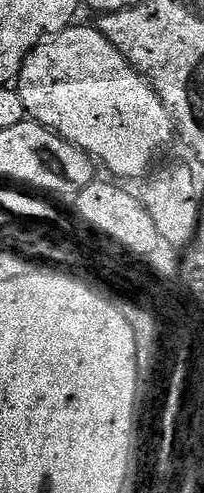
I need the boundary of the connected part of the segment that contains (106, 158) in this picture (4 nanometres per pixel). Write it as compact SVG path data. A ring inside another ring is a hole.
M78 27L65 28L58 35L37 44L26 55L16 81L20 98L24 98L26 115L85 150L101 167L103 164L111 172L111 177L141 181L155 167L154 159L161 154L162 148L169 146L170 139L175 139L174 118L150 81L122 57L108 38L98 33L97 27Z

